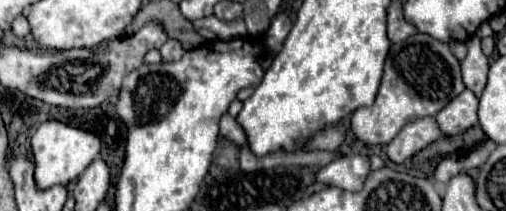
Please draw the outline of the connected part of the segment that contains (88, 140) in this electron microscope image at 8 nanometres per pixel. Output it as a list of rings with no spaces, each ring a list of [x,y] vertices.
[[[56,120],[40,124],[30,140],[30,146],[32,146],[32,160],[36,166],[34,180],[36,180],[38,190],[48,190],[56,184],[66,186],[66,184],[74,182],[86,170],[86,166],[92,160],[96,160],[96,156],[100,154],[100,140],[94,134],[76,130],[68,124],[56,122]]]

